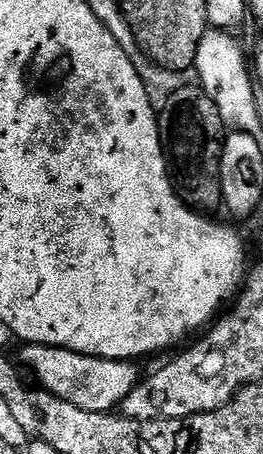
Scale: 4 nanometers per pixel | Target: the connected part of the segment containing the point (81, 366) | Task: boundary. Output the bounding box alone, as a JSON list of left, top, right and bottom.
[20,344,142,412]

